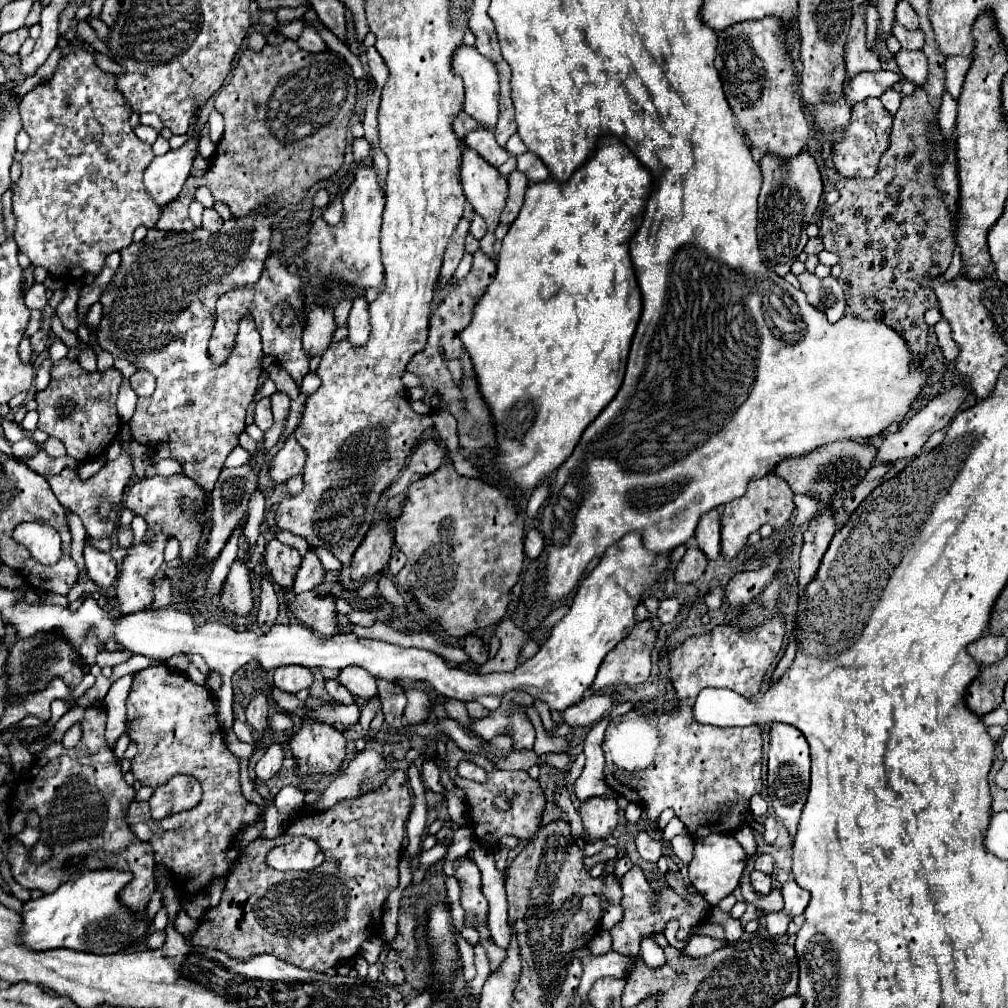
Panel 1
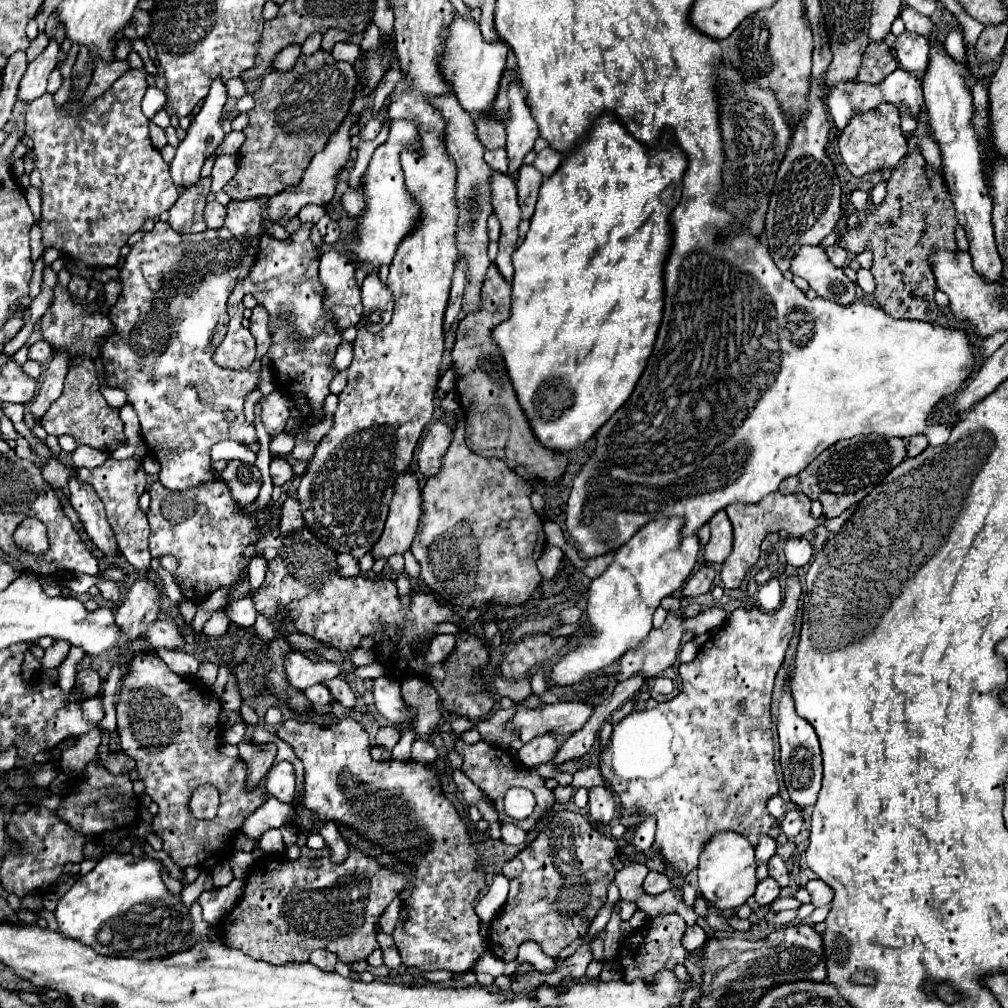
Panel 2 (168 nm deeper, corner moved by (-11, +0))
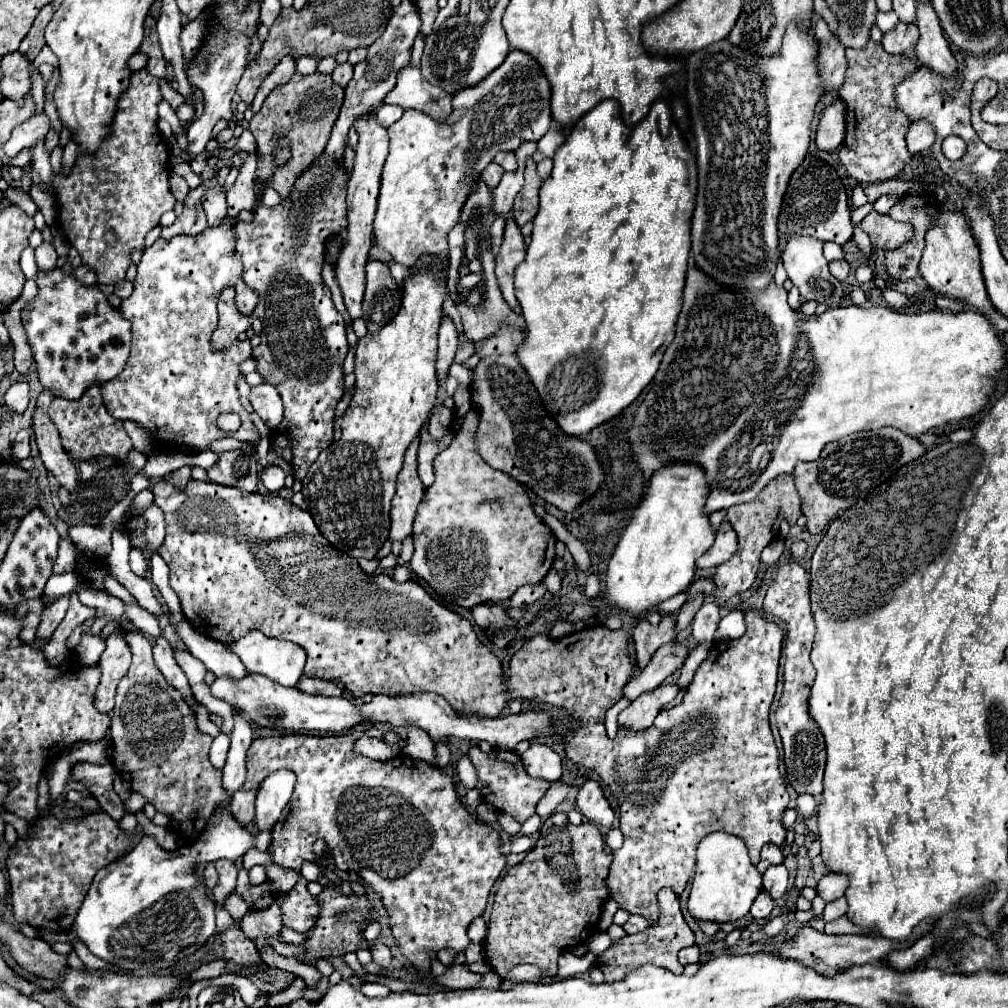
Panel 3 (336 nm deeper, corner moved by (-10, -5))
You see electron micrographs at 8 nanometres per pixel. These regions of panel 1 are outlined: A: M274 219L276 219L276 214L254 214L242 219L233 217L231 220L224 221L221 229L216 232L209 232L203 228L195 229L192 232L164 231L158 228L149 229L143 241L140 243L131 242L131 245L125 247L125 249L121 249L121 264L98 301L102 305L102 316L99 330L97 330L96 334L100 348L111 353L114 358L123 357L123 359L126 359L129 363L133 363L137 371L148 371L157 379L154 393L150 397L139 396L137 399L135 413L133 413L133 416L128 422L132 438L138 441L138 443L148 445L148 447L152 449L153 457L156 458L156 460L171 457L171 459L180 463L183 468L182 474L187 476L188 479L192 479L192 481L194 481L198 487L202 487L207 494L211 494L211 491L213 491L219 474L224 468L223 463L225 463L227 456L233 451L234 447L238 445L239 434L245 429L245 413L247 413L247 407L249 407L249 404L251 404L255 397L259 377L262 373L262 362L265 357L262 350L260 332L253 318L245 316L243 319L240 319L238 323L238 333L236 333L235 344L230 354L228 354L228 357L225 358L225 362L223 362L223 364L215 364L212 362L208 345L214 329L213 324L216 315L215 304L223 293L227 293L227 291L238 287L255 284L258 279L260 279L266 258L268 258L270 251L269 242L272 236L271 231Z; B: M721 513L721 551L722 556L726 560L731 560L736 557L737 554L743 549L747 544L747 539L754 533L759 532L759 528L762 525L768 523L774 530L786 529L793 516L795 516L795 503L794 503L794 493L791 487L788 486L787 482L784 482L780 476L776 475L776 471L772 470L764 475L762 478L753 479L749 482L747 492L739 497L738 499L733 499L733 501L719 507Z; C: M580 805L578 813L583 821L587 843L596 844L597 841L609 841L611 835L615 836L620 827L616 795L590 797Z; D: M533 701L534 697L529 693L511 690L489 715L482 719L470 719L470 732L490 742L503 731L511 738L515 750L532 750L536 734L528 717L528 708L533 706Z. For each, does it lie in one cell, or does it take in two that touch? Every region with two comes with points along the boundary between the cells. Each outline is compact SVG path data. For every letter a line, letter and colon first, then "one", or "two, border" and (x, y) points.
A: one
B: one
C: one
D: one

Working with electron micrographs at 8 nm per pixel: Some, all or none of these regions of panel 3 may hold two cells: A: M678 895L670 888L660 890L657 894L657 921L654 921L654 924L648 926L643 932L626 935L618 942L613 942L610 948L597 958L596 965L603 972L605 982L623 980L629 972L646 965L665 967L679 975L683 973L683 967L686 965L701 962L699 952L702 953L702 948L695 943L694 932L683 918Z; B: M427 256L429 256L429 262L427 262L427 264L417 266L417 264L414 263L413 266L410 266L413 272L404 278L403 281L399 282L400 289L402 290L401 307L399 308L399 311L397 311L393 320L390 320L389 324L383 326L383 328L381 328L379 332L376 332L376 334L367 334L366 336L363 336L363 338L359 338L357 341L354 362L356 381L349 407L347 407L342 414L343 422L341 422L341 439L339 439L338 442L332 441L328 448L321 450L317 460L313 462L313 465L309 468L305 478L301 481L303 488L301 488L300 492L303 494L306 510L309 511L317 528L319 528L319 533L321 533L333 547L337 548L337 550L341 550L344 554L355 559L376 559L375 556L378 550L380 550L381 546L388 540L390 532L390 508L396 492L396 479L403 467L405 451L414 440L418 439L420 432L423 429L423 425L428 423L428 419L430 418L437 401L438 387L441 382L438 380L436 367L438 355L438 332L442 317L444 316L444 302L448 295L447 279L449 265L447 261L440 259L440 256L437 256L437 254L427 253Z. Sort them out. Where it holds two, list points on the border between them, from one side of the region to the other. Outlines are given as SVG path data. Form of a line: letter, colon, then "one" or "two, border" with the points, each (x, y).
A: two, border (694, 942), (684, 947), (677, 954), (678, 961), (683, 966)
B: one

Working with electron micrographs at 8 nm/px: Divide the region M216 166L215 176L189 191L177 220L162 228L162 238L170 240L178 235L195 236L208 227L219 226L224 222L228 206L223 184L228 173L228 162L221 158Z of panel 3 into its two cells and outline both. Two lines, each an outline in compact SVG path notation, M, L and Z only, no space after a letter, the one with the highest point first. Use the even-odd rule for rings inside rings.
M219 160L217 162L217 172L212 178L207 178L203 183L189 191L189 195L186 197L183 211L177 217L177 220L173 224L162 228L161 237L167 240L174 238L178 235L195 236L200 232L204 232L208 228L207 217L203 210L202 199L204 193L214 188L218 184L218 177L220 177L220 171L222 168L228 166L228 162Z
M228 166L221 169L218 184L204 193L202 205L207 217L208 227L219 226L226 219L228 206L226 203L226 194L223 191L223 184L227 173Z

